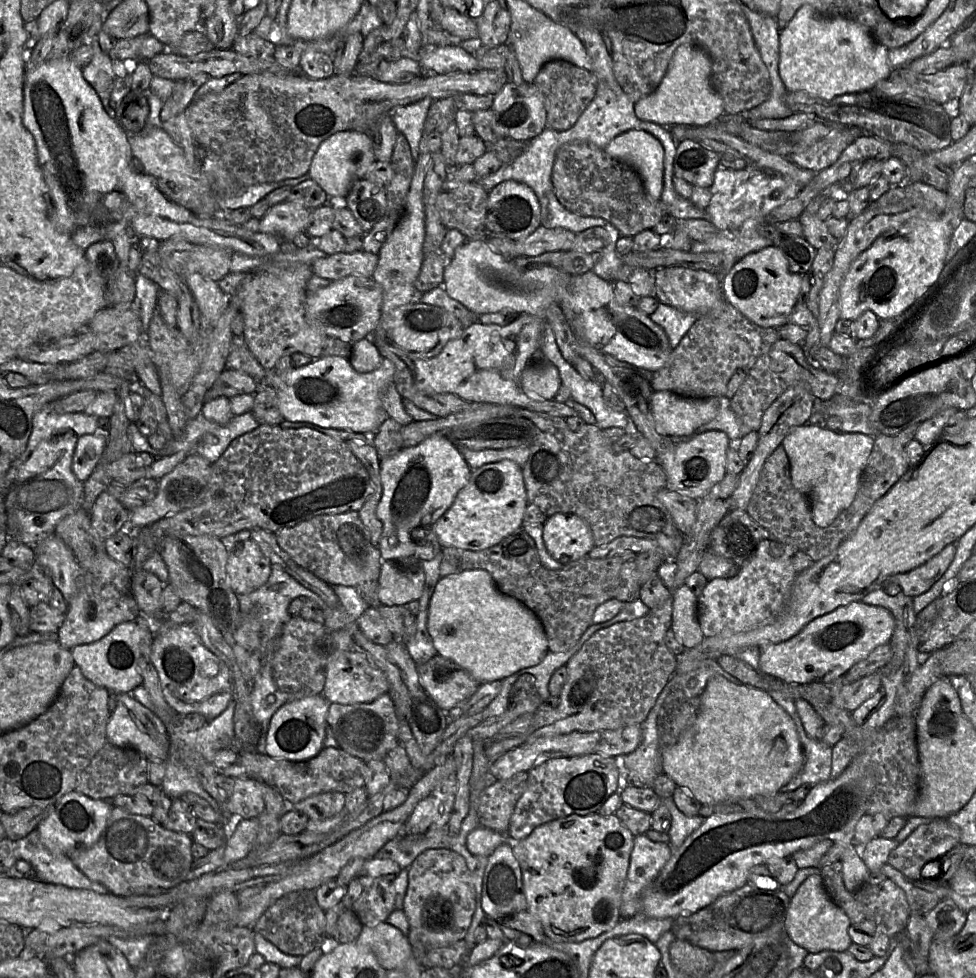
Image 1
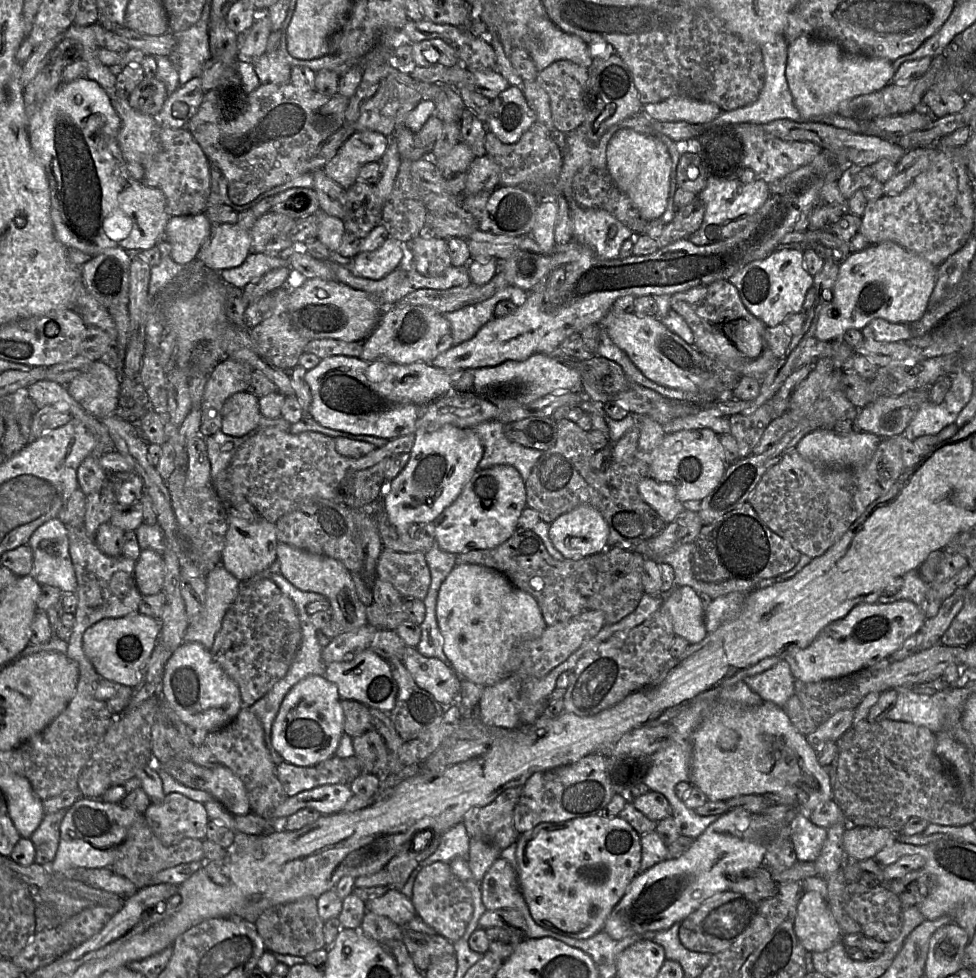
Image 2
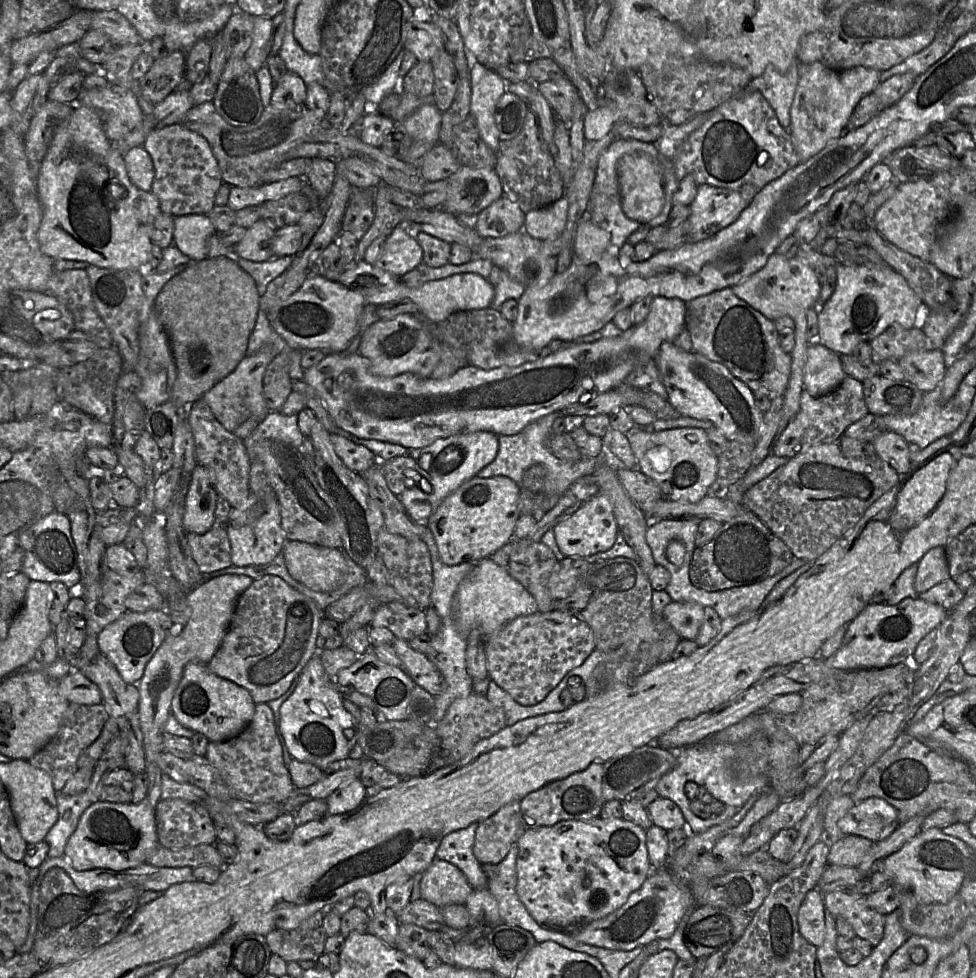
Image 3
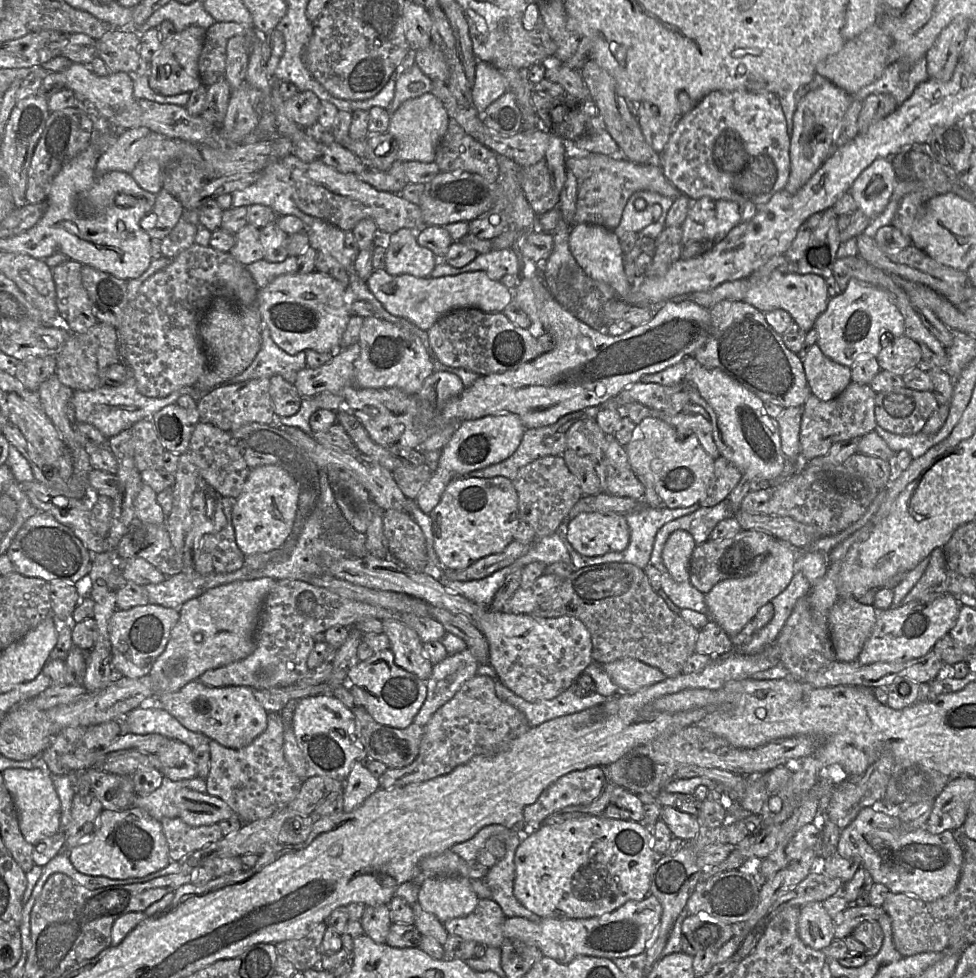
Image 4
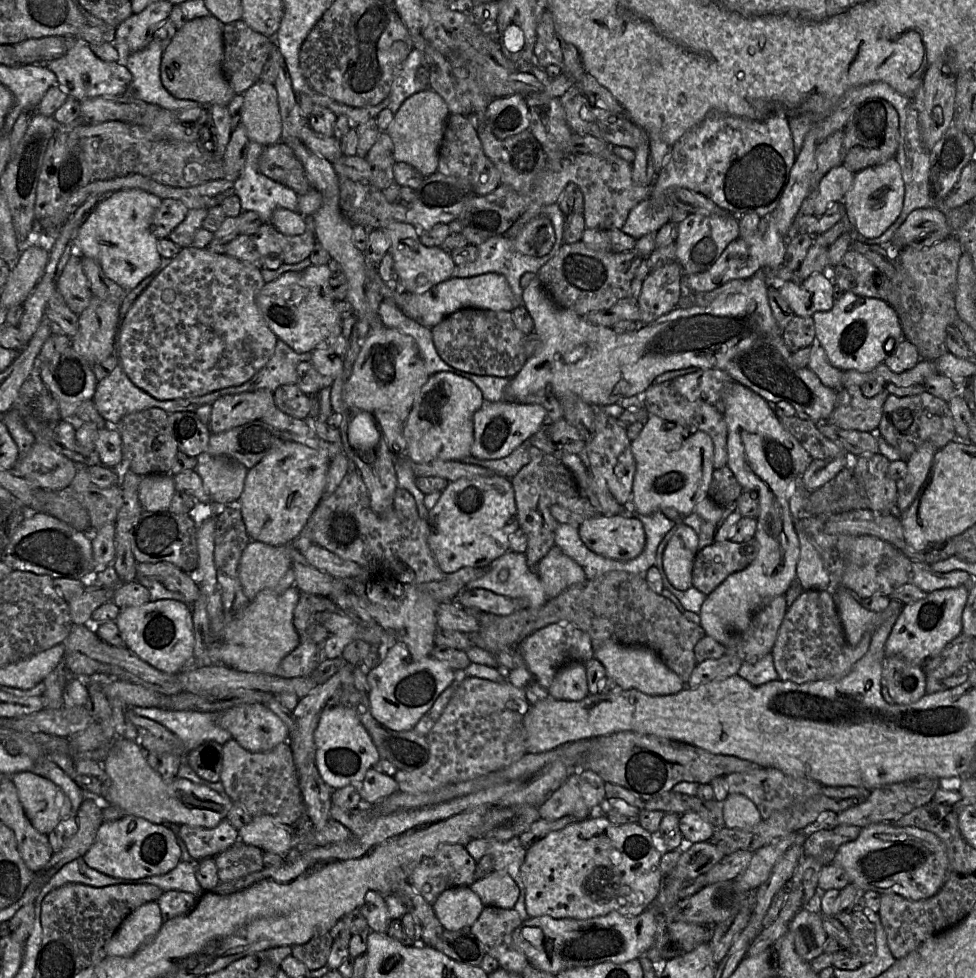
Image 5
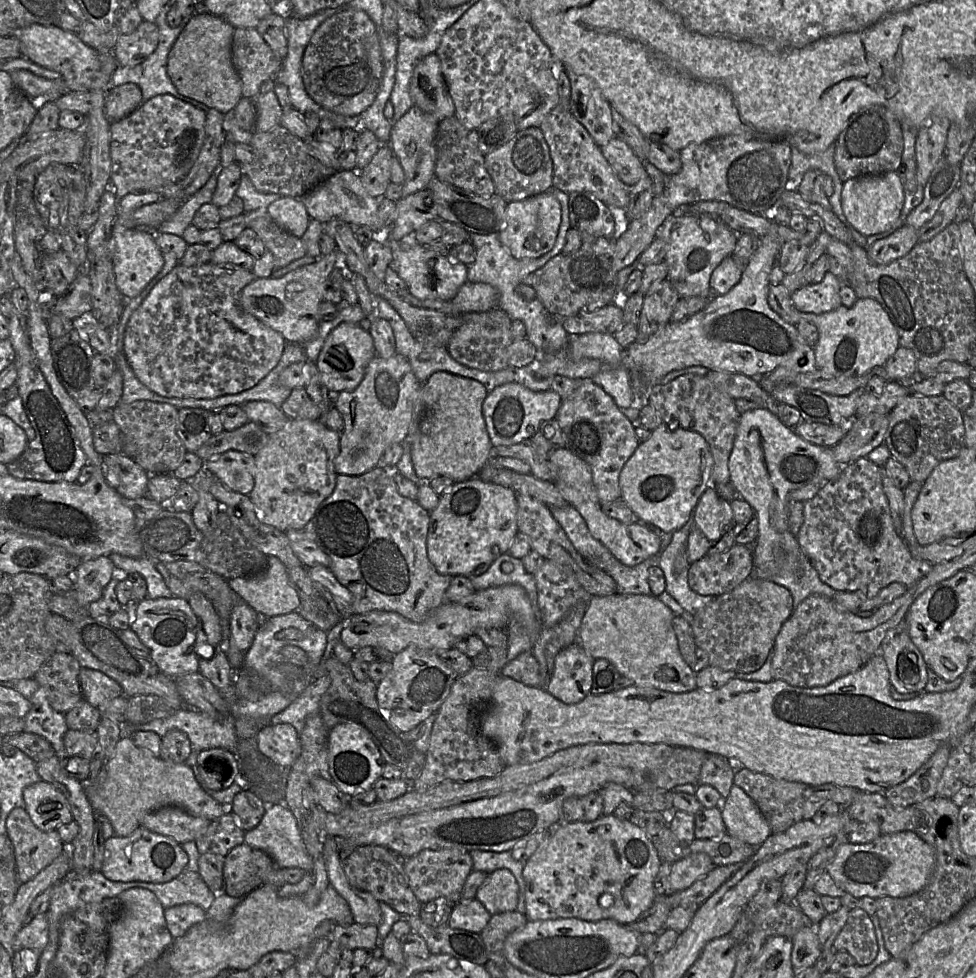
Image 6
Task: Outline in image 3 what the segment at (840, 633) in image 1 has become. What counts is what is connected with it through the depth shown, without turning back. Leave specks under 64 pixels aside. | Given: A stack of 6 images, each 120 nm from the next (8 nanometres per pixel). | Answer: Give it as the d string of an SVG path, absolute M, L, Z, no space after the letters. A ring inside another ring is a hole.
M906 598L895 605L869 604L847 624L840 648L824 661L830 668L840 671L878 669L909 662L919 641L931 630L937 629L948 617L948 613L949 610L938 604L912 598Z

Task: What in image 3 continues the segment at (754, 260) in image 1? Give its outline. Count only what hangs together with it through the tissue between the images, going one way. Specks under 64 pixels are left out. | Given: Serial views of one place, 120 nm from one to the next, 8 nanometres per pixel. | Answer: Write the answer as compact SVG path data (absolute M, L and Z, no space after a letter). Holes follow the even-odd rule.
M773 253L768 262L757 272L731 287L733 293L747 302L752 308L774 321L783 316L790 316L795 323L795 346L790 353L791 373L787 389L784 393L784 414L788 423L800 410L801 393L804 390L803 375L807 359L808 341L806 338L806 312L814 307L819 299L821 283L813 268L798 257L787 258Z

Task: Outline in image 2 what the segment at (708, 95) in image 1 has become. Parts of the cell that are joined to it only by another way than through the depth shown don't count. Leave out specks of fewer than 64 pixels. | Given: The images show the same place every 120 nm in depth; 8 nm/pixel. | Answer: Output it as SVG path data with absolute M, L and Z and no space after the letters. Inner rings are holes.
M675 96L658 103L644 105L642 113L651 120L684 121L702 125L714 120L721 111L721 108L714 103Z

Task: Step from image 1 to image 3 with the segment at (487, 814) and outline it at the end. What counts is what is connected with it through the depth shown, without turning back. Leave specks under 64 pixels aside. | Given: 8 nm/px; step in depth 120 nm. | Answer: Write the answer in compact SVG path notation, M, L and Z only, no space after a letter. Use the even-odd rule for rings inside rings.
M512 801L487 819L478 822L473 854L483 863L498 864L508 854L513 843L526 831L519 801Z

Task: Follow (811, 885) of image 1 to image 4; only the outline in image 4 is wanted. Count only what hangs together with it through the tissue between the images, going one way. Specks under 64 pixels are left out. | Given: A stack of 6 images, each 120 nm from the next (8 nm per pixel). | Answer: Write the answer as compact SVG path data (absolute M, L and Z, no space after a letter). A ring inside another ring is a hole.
M821 902L807 903L800 908L798 920L800 939L814 950L823 951L834 939L834 920Z

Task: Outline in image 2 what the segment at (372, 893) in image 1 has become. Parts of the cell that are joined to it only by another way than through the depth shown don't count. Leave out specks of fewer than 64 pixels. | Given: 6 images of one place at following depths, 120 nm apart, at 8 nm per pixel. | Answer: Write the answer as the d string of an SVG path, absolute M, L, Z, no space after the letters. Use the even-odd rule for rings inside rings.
M389 889L382 896L365 902L365 911L387 917L400 927L417 916L412 900L397 889Z

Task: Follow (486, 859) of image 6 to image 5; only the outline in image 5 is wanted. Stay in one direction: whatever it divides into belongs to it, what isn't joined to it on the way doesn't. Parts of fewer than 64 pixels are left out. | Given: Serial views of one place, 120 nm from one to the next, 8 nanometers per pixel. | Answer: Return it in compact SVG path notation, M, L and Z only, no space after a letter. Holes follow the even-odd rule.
M489 837L478 838L467 843L465 849L477 863L484 855L491 855L494 870L504 871L512 877L519 888L514 910L523 921L530 919L531 916L525 907L525 886L521 877L521 865L525 859L526 848L522 846L519 837L513 837L508 841L498 841Z

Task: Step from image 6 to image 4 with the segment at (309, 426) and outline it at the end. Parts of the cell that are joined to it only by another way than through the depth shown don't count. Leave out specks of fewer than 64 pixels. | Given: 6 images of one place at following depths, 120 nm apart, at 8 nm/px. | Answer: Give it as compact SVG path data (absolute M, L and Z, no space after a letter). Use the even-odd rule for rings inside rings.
M262 465L251 470L232 517L235 540L245 557L279 549L287 541L296 519L299 496L297 482L280 466Z

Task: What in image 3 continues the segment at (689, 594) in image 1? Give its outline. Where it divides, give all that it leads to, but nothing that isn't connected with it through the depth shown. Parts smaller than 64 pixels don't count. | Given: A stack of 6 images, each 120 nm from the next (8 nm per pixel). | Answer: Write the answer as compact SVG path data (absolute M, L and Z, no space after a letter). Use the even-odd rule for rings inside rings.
M671 601L662 612L662 618L683 639L694 640L704 621L704 606L696 602Z

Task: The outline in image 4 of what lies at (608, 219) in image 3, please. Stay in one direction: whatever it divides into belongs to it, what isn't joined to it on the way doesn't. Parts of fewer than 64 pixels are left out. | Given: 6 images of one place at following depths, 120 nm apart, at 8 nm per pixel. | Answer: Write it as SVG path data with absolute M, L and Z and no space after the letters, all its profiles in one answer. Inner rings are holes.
M638 191L628 199L619 225L613 230L619 239L629 232L655 239L665 228L672 198L651 191Z

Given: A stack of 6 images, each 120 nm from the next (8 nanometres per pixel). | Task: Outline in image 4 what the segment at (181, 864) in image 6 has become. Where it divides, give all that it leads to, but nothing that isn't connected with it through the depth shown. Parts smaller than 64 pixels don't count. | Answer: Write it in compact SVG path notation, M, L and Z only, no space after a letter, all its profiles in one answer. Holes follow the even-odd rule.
M140 807L124 811L103 809L95 832L88 840L71 849L67 855L79 872L111 879L147 876L171 862L161 823Z

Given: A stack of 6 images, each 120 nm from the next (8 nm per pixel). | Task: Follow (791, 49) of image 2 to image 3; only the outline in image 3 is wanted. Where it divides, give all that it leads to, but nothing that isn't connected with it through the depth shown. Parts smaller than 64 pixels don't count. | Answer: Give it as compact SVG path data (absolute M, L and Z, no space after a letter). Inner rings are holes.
M797 61L799 80L791 107L790 134L801 163L823 150L832 140L841 137L859 101L880 85L880 71L857 66L835 71L820 62Z

